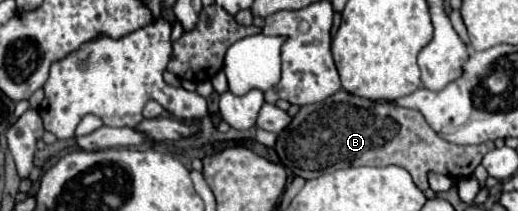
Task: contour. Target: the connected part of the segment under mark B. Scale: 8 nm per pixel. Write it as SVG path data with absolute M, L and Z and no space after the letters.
M345 91L327 97L321 103L305 105L293 117L291 125L279 133L275 151L281 163L299 177L315 179L337 169L355 165L387 167L399 165L409 171L413 183L425 191L427 173L443 173L449 177L469 177L481 163L485 153L495 145L491 141L477 147L453 145L441 139L415 109L405 109L389 103L375 103Z

